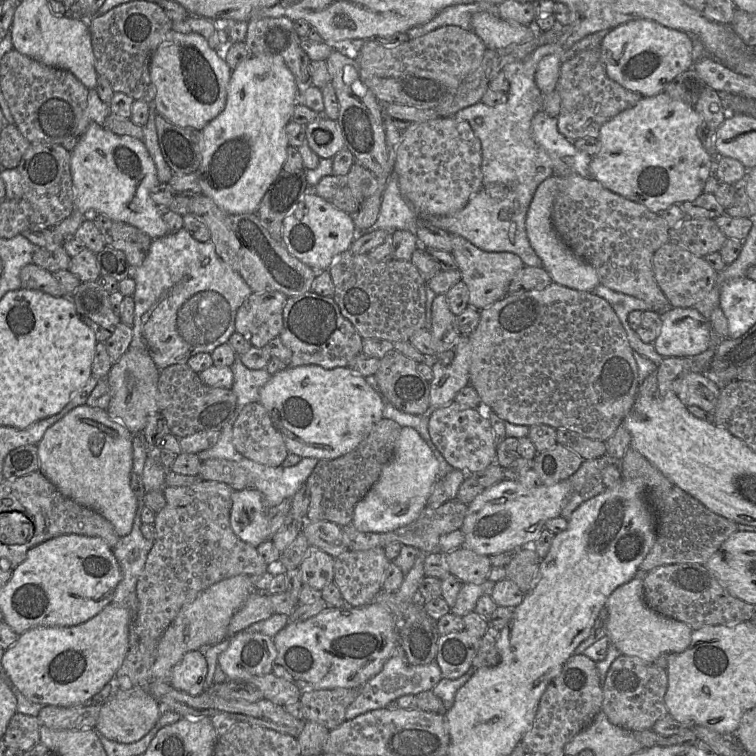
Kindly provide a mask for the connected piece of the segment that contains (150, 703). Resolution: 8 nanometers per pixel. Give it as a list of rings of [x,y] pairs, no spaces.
[[[144,687],[118,690],[102,705],[94,727],[95,731],[109,740],[119,743],[132,743],[140,740],[156,724],[161,715],[161,705]]]

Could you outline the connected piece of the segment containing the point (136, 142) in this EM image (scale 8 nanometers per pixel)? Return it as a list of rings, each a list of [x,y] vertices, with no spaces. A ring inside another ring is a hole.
[[[91,123],[71,152],[71,177],[74,187],[74,210],[87,217],[90,217],[91,213],[103,214],[112,220],[140,229],[152,239],[168,234],[162,218],[164,210],[156,205],[150,196],[151,190],[159,181],[156,166],[143,140],[127,135],[117,135],[102,125]]]

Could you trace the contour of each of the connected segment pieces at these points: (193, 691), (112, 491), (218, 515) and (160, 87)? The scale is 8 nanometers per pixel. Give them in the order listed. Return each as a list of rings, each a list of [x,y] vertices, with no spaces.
[[[201,650],[187,652],[173,667],[169,683],[173,688],[195,696],[205,690],[207,661]]]
[[[82,405],[75,407],[62,419],[50,426],[45,432],[43,438],[38,443],[38,457],[39,457],[39,471],[41,471],[65,496],[73,499],[79,504],[88,507],[106,518],[115,528],[116,533],[123,537],[128,535],[133,527],[135,514],[137,512],[138,501],[130,486],[130,476],[133,467],[133,448],[132,448],[133,434],[119,421],[113,419],[107,410],[101,408],[93,408],[90,406]]]
[[[200,480],[188,486],[166,486],[162,492],[166,504],[155,515],[156,537],[136,585],[138,609],[133,623],[139,641],[159,640],[179,611],[213,584],[237,575],[253,576],[269,571],[256,547],[239,539],[231,528],[232,487],[223,482]]]
[[[170,30],[150,62],[156,112],[174,125],[201,131],[225,108],[231,73],[222,53],[212,49],[202,35]]]

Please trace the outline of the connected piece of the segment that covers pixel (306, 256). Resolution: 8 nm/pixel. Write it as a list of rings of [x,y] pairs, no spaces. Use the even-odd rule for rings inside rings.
[[[309,186],[302,200],[285,217],[282,223],[281,243],[290,255],[314,271],[328,270],[334,261],[348,251],[357,236],[357,229],[350,214],[337,209]]]

